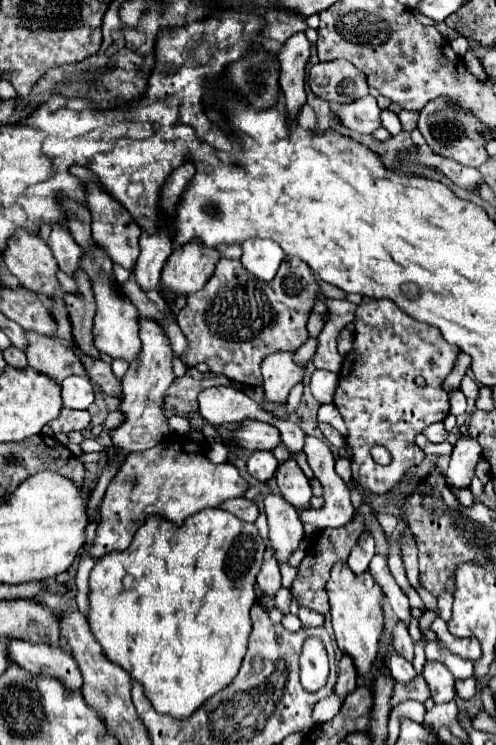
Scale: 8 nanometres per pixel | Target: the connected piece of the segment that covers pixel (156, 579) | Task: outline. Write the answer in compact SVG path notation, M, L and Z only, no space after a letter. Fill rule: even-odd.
M204 509L200 513L196 513L194 517L188 517L184 521L182 527L174 527L168 521L160 519L160 517L148 517L146 523L136 531L134 541L130 543L130 547L126 551L120 553L108 553L106 557L98 559L94 569L90 571L90 593L88 593L88 603L90 609L86 613L86 621L90 625L90 631L94 635L94 639L100 643L102 653L118 667L122 667L126 673L130 673L130 677L134 681L138 681L144 687L144 695L146 699L152 703L152 707L158 713L164 715L172 715L174 719L188 719L194 711L198 711L204 701L208 701L214 693L222 691L224 687L228 687L234 677L238 675L238 669L242 665L242 659L246 655L246 645L248 645L248 635L252 631L252 623L250 623L250 607L256 601L256 593L254 593L254 583L256 583L256 575L258 569L262 567L262 557L264 557L264 541L258 535L254 523L244 523L238 517L234 517L228 511L222 509Z

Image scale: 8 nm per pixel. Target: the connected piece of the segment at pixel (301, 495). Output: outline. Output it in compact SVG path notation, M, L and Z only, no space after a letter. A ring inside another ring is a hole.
M286 459L284 463L278 465L278 469L280 471L276 473L276 483L278 483L278 489L280 489L282 497L286 501L290 501L300 511L308 509L312 489L310 489L310 483L308 483L306 475L298 467L298 463L294 459Z

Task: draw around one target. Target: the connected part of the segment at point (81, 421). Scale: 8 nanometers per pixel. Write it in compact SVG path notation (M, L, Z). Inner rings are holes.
M62 407L58 419L50 423L54 433L70 433L70 431L84 431L90 425L90 413L88 411L76 411Z

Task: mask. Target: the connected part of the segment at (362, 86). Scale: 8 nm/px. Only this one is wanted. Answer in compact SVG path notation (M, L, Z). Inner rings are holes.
M344 59L312 65L308 85L316 97L334 105L350 103L368 95L368 83L362 71Z

